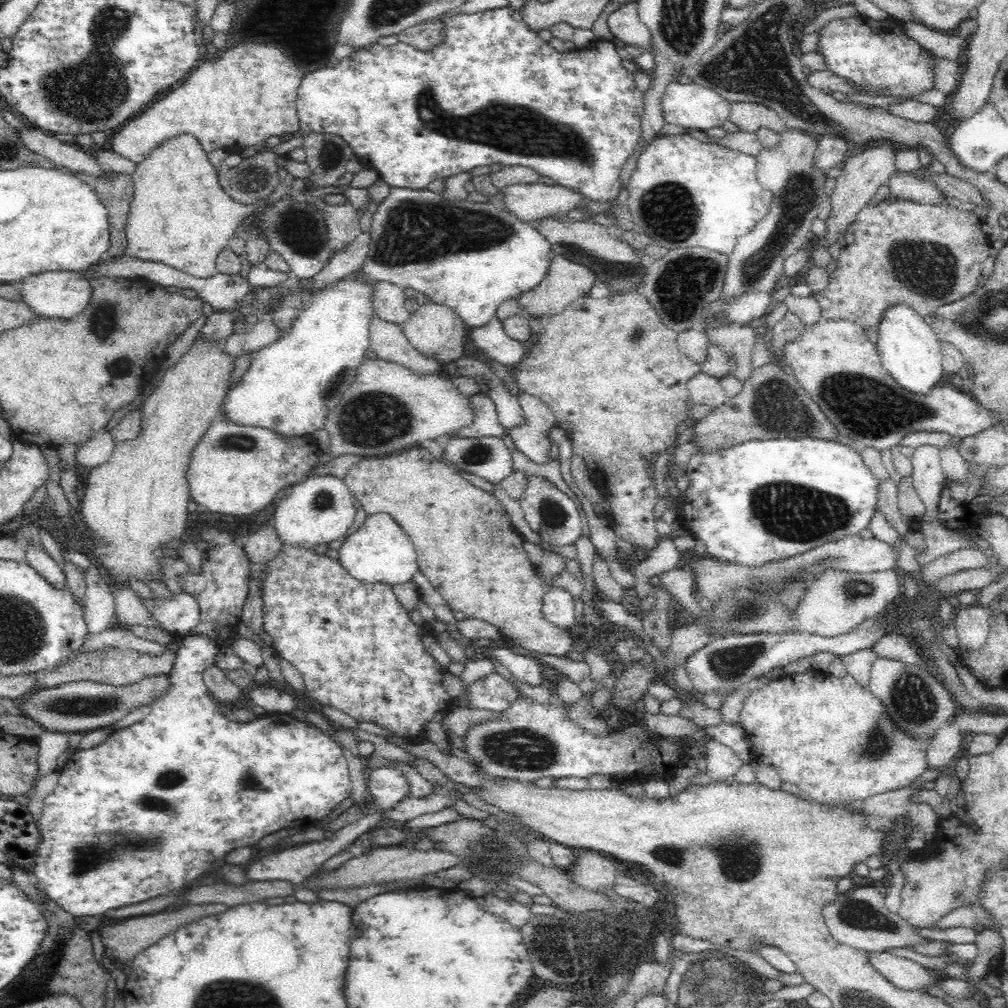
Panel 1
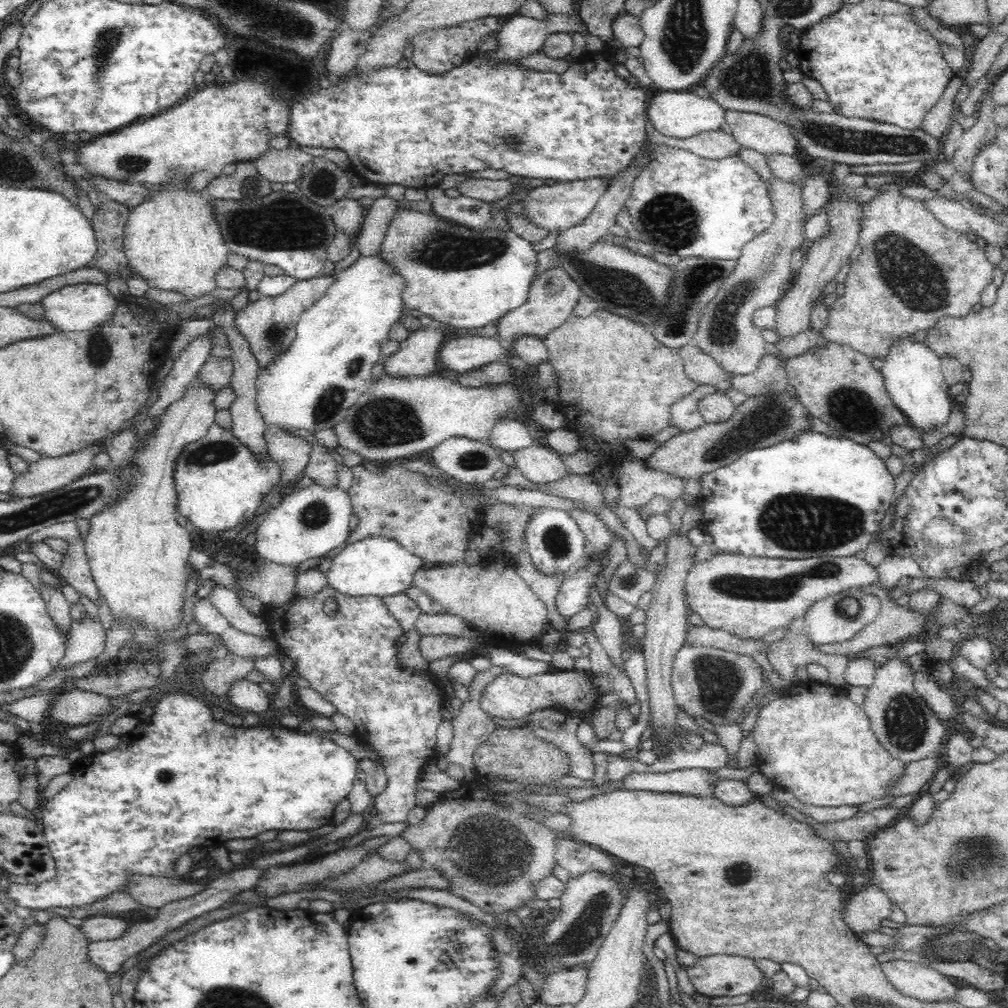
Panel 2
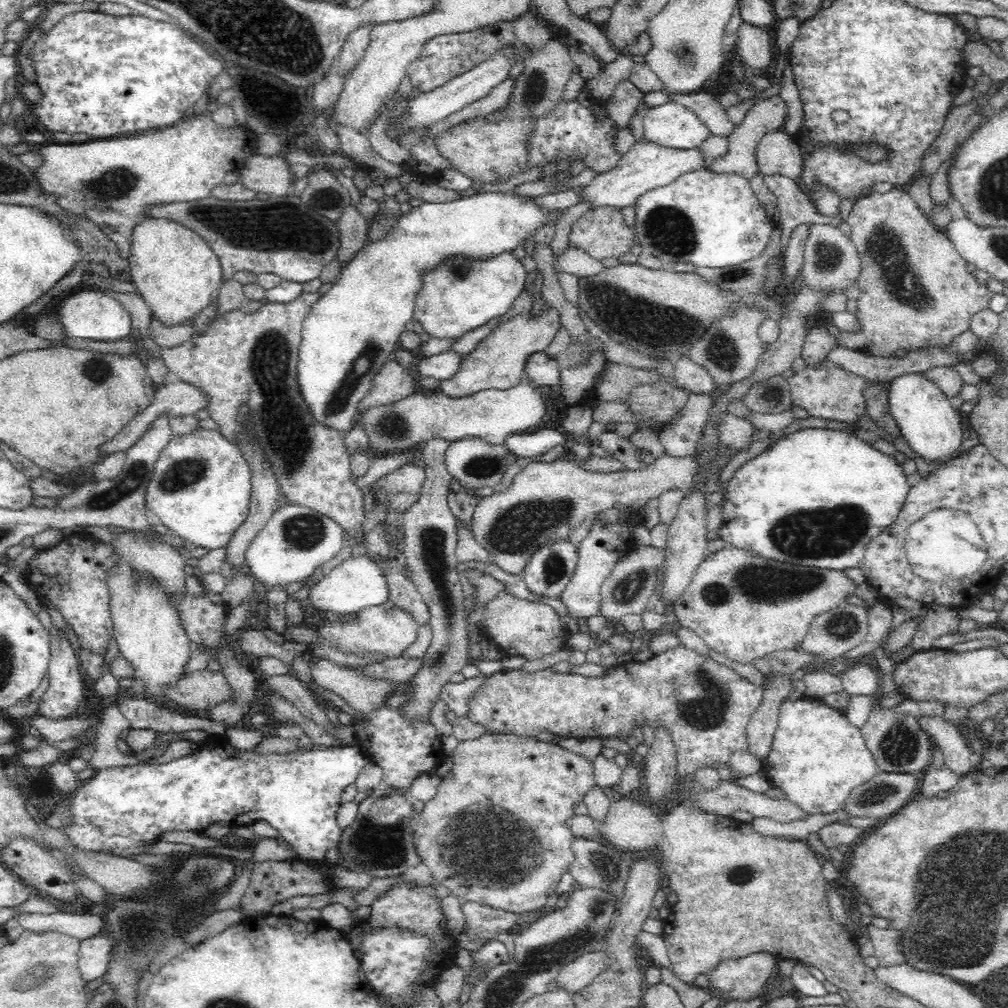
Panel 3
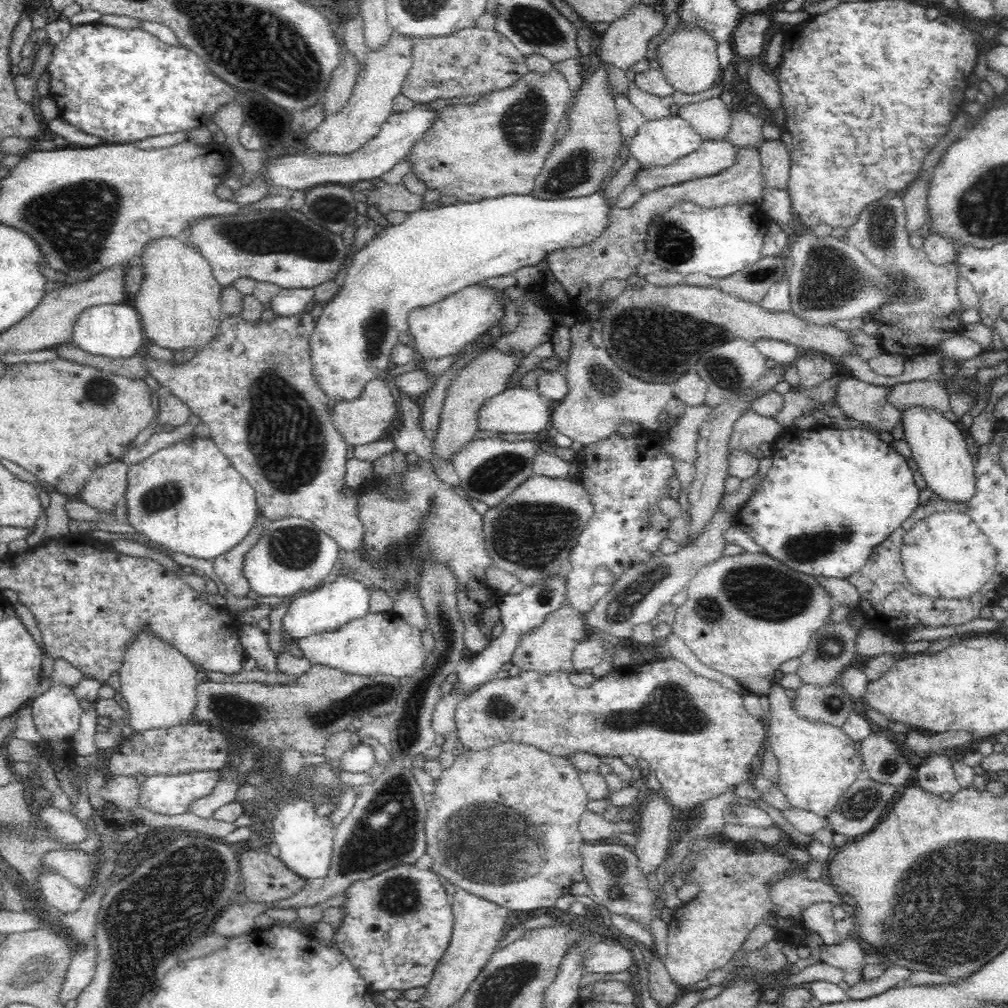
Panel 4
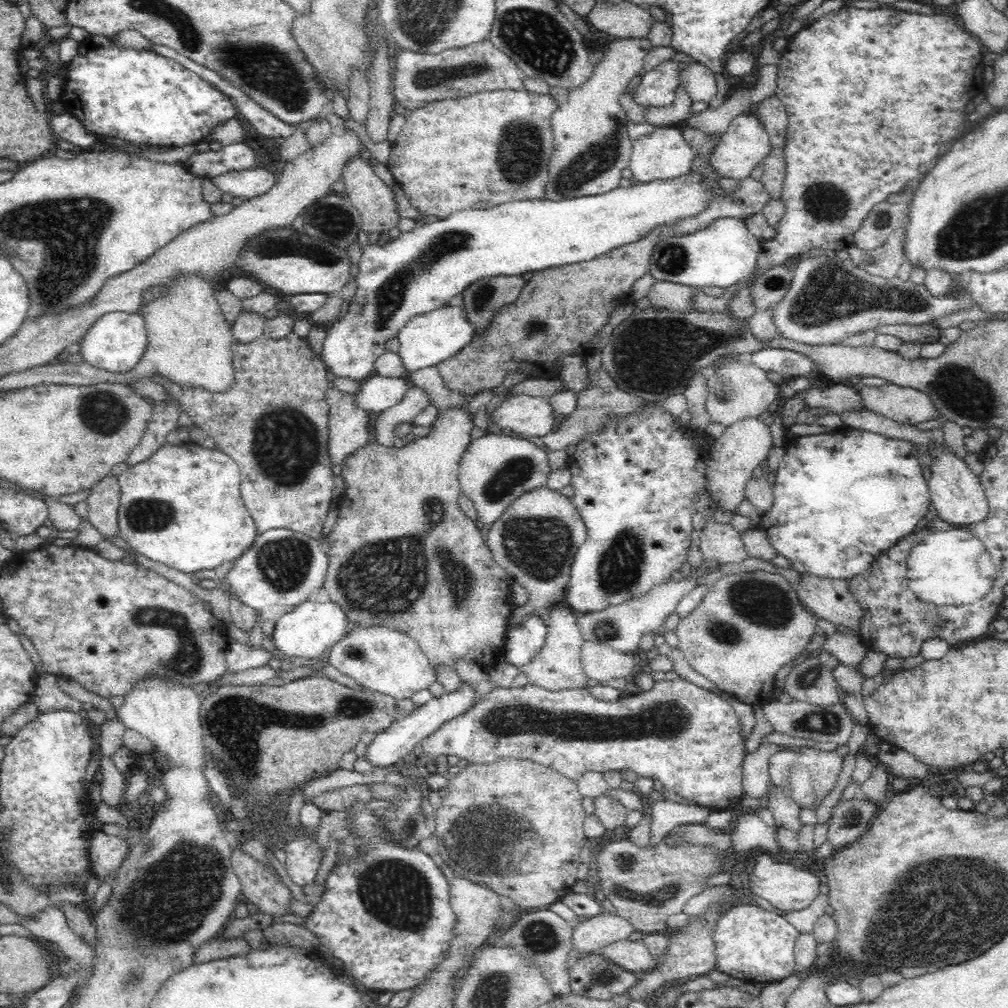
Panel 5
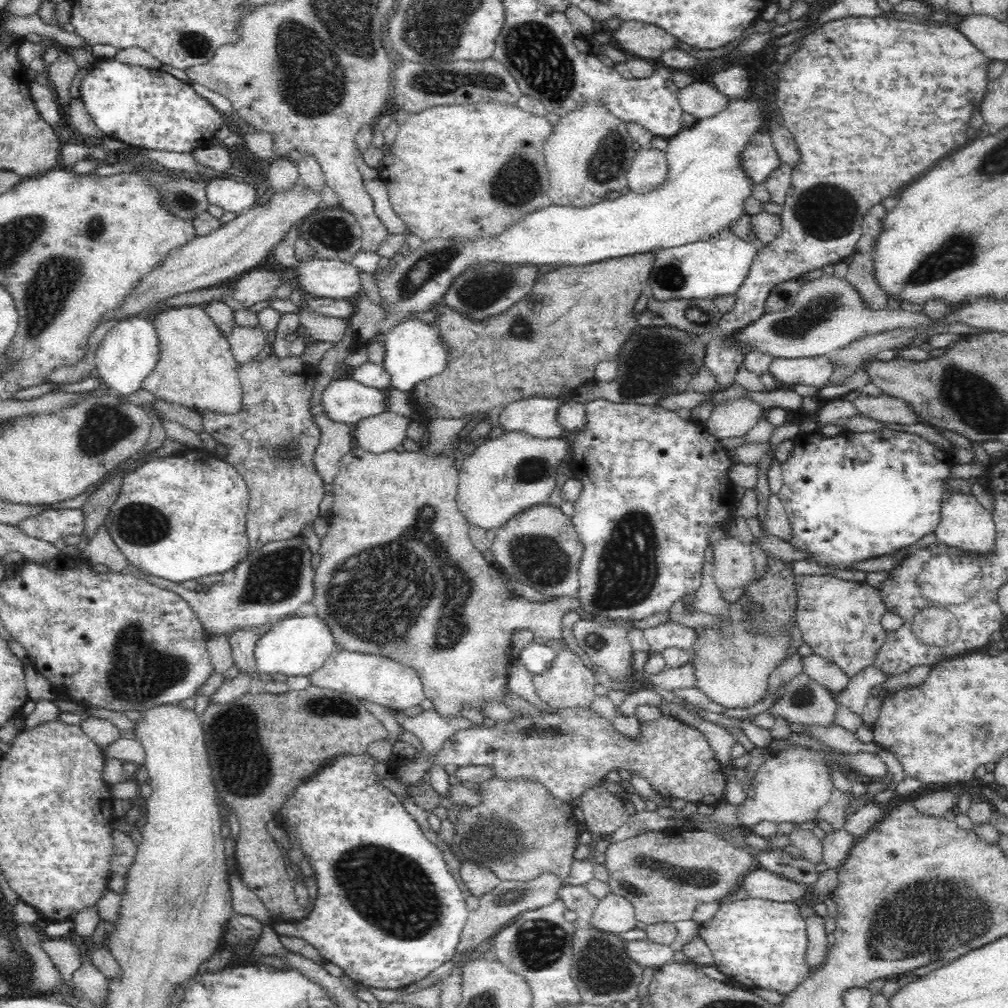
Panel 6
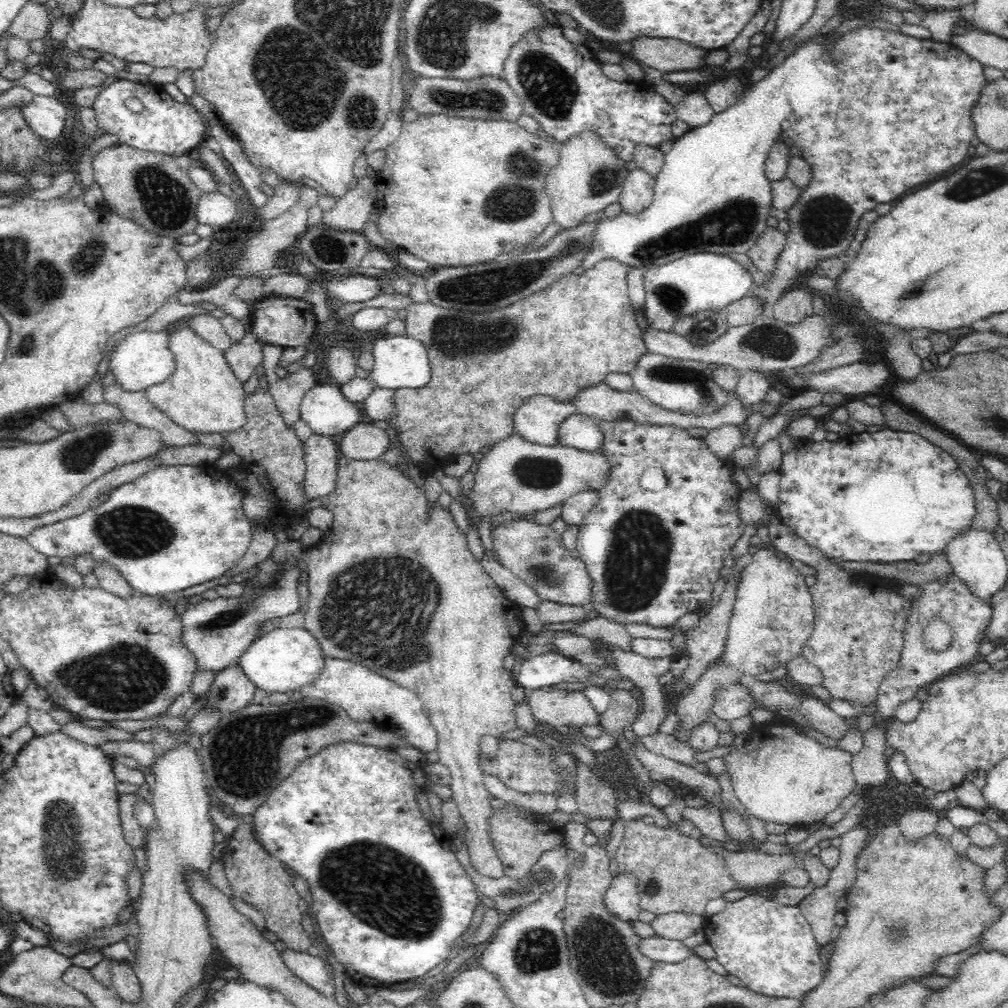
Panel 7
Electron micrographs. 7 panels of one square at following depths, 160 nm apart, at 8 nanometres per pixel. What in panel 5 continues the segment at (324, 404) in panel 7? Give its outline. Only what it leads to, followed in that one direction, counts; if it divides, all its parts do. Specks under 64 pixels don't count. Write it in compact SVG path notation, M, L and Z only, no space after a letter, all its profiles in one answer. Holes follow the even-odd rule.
M374 374L361 382L354 403L358 403L358 407L362 409L380 413L400 404L410 385L408 376L388 377Z

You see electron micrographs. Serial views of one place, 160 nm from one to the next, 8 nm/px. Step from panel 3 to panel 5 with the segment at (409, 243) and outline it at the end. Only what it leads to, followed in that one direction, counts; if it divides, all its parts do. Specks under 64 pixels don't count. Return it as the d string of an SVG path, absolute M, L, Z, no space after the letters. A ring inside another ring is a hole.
M691 171L683 177L618 186L594 196L568 197L564 200L511 200L492 208L460 209L435 222L418 223L410 232L402 232L398 238L391 238L384 244L371 244L367 234L362 233L358 239L362 254L356 292L339 317L324 327L326 338L320 354L322 362L336 378L362 382L374 375L376 360L386 352L386 342L396 337L413 316L447 305L476 280L492 276L521 276L526 272L535 273L550 267L592 260L608 249L639 239L656 225L695 215L705 207L711 190L704 183L702 174Z

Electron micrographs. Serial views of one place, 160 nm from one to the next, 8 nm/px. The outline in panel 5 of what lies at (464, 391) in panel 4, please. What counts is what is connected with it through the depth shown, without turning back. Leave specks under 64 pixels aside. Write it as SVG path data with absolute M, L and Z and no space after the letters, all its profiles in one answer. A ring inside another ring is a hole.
M466 402L456 404L456 406L448 406L439 412L438 418L432 424L430 433L422 438L418 438L404 447L388 448L378 443L371 443L360 448L356 452L352 452L350 456L346 456L341 464L341 476L344 479L346 492L340 497L336 503L339 510L338 521L334 525L332 534L330 534L330 547L327 549L329 566L327 575L324 580L323 588L325 589L324 598L330 598L336 601L338 605L342 605L348 611L348 617L351 620L351 627L355 626L387 626L392 630L399 630L418 641L422 651L428 657L432 668L442 663L450 665L452 670L455 669L454 658L463 658L469 660L472 664L480 664L482 668L486 665L496 664L503 656L503 640L508 626L507 616L513 611L513 605L510 597L510 585L512 578L494 561L489 546L485 541L484 532L480 530L474 523L472 518L468 518L460 508L459 500L459 462L468 445L474 439L472 430L476 428L474 422L474 414L468 412ZM394 538L410 538L410 542L382 542L382 540L394 540Z

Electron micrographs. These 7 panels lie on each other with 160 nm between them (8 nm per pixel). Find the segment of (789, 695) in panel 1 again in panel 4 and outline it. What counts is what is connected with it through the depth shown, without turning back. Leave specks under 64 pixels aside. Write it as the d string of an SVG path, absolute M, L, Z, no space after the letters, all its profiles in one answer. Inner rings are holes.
M778 683L770 687L767 697L772 718L766 741L772 745L778 759L777 786L788 804L827 817L852 783L867 776L863 758L856 754L854 740L840 725L804 717Z

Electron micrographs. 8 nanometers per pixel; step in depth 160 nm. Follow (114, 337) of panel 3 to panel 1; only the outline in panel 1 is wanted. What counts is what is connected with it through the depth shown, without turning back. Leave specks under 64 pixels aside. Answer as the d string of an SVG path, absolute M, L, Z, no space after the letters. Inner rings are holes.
M46 269L39 273L22 277L19 280L19 295L22 301L40 316L66 317L69 319L84 309L90 300L92 292L89 281L79 271L65 271L64 269Z

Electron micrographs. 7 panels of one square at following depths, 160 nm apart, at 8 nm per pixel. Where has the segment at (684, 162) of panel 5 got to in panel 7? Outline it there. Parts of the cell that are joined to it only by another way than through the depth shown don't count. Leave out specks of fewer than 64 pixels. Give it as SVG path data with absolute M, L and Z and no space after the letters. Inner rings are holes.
M637 167L630 171L617 201L622 211L637 213L646 208L652 202L655 186L656 176L646 169Z

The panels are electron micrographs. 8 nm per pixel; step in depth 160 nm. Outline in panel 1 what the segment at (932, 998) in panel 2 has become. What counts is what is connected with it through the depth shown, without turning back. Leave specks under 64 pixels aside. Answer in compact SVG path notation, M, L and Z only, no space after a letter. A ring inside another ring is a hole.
M890 952L868 953L872 967L899 989L916 991L936 982L935 974L919 964Z

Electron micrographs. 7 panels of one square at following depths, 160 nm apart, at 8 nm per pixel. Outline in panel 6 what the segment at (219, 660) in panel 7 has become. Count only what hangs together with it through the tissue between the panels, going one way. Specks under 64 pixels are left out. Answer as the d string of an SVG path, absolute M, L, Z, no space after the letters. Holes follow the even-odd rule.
M302 537L265 542L260 550L242 560L234 568L232 582L216 582L209 590L196 592L187 590L181 583L172 582L150 574L142 573L141 569L128 563L129 571L136 576L156 584L160 588L172 590L184 597L194 611L198 613L205 630L211 638L217 635L232 634L236 628L259 628L265 624L278 624L288 616L296 615L296 611L305 603L311 602L316 594L316 573L312 568L312 552Z

